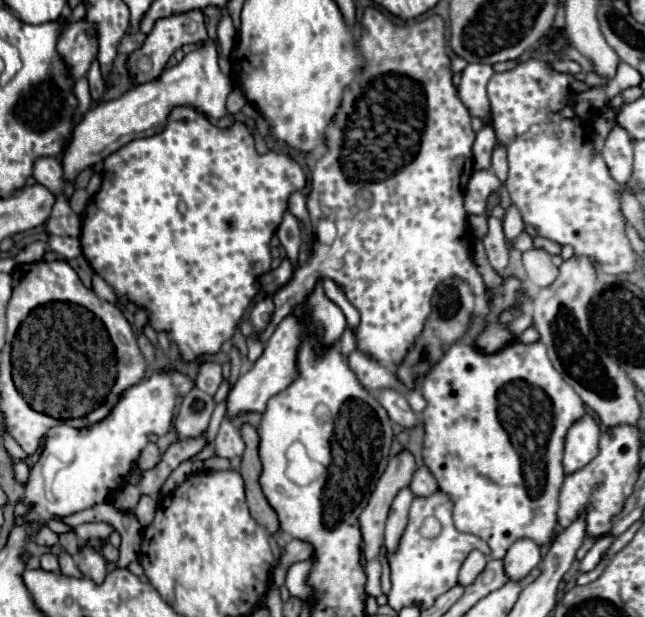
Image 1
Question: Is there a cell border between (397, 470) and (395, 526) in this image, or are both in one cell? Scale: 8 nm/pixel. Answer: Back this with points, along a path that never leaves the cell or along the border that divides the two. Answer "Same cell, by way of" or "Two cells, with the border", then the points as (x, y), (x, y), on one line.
Two cells, with the border (383, 547), (385, 525), (392, 502), (400, 490), (408, 487)

